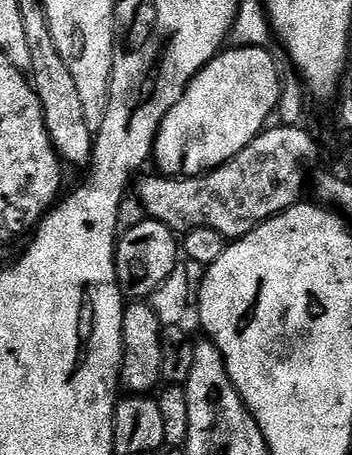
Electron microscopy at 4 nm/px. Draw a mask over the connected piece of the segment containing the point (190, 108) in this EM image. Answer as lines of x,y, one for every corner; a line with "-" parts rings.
238,47
221,50
216,58
211,59
204,70
198,72
188,84
183,97
166,113
160,122
156,134
154,148
154,163
157,163
163,174
173,177
187,177
203,175
206,171
213,171
224,163
229,163
254,137
258,137
265,130
269,122
268,114
275,112
280,105
280,68
276,65
276,55
263,47

